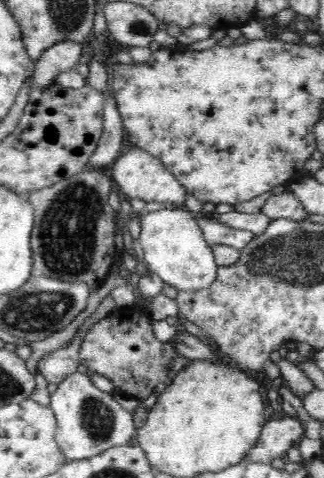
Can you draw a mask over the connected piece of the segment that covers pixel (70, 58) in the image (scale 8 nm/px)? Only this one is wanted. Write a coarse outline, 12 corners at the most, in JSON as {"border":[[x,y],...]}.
{"border":[[63,39],[35,59],[27,91],[44,88],[61,69],[75,68],[82,44]]}

